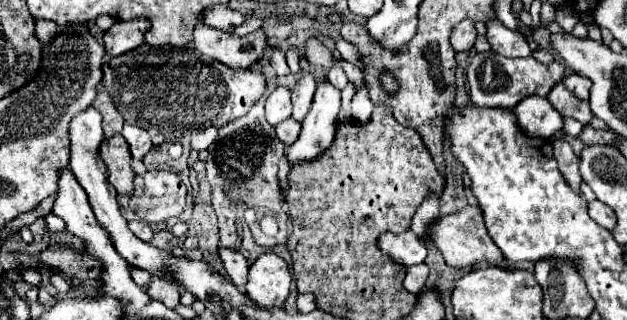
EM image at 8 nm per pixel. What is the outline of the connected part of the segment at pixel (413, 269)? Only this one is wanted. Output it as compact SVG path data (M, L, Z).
M425 263L411 266L406 269L406 274L405 282L403 282L405 288L409 292L413 292L413 294L419 294L423 290L423 286L425 286L429 276L428 266Z

